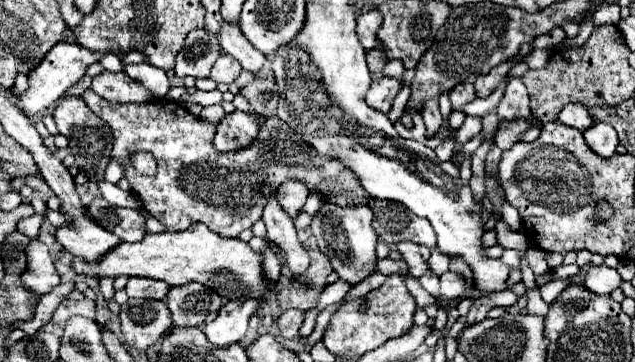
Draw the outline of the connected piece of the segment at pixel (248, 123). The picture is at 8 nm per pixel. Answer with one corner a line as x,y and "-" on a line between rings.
234,111
226,115
218,123
218,133
214,137
214,147
218,153
230,153
250,147
250,143
258,137
258,125
250,115
242,111

